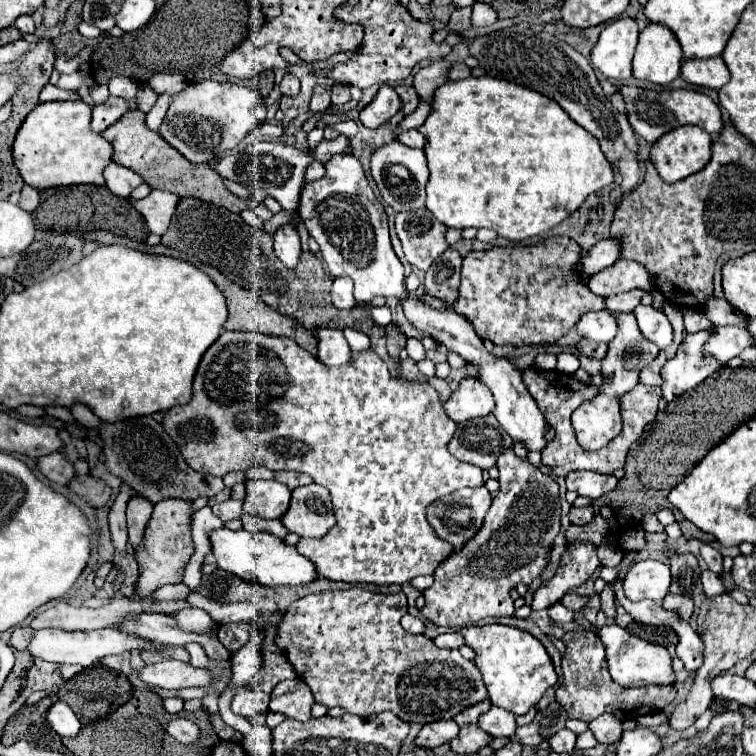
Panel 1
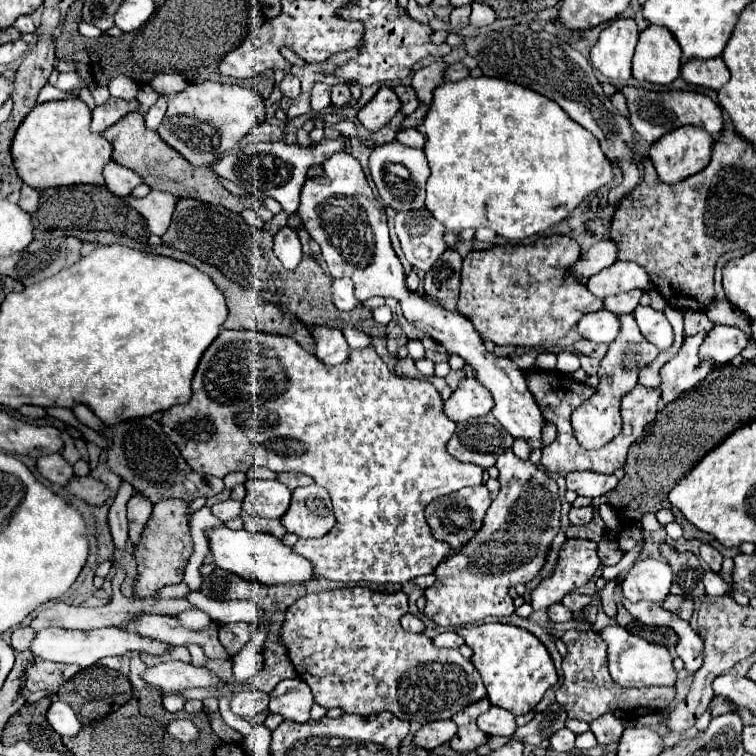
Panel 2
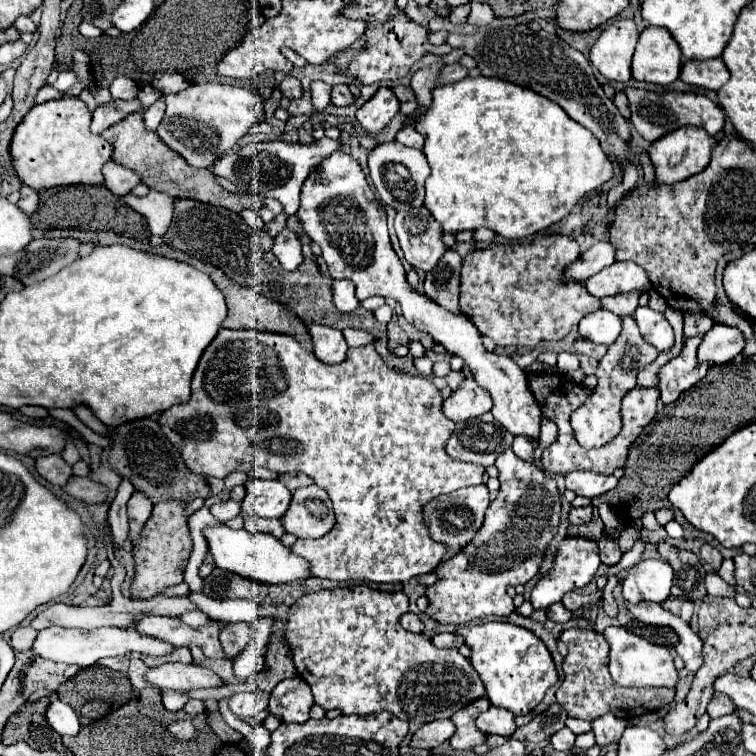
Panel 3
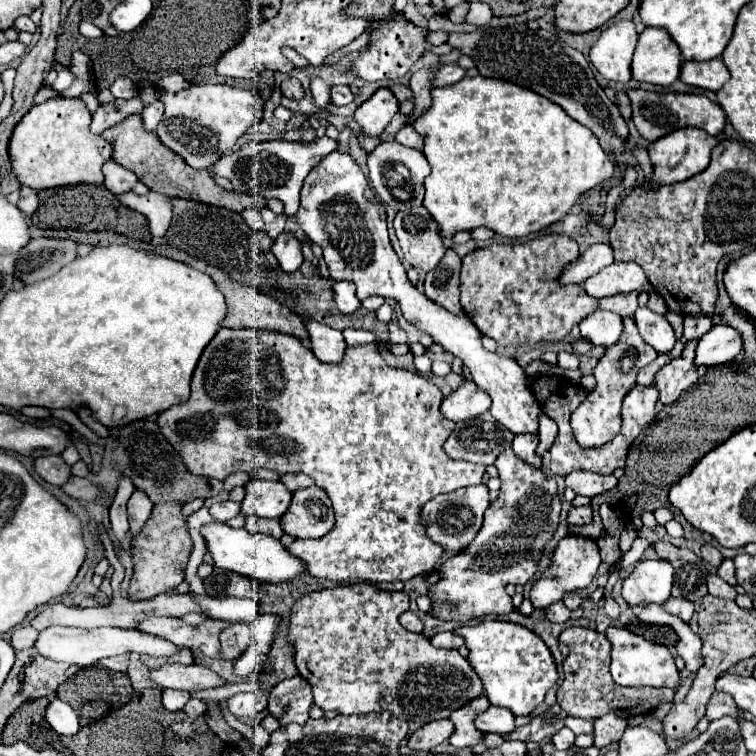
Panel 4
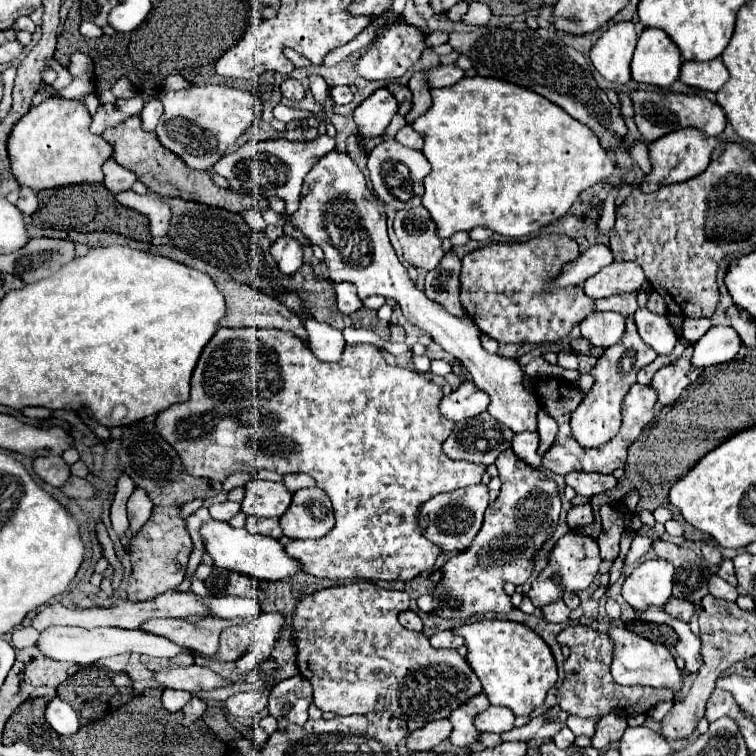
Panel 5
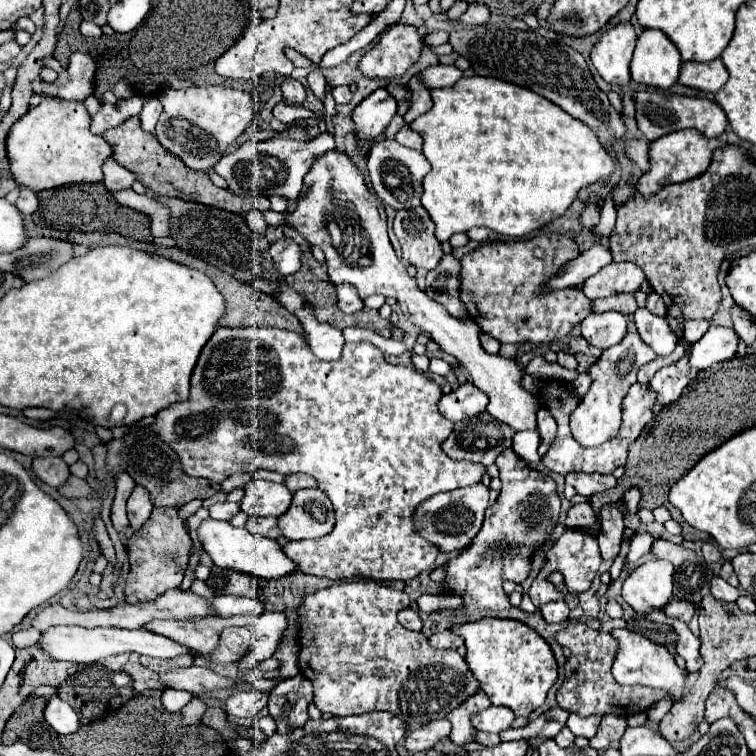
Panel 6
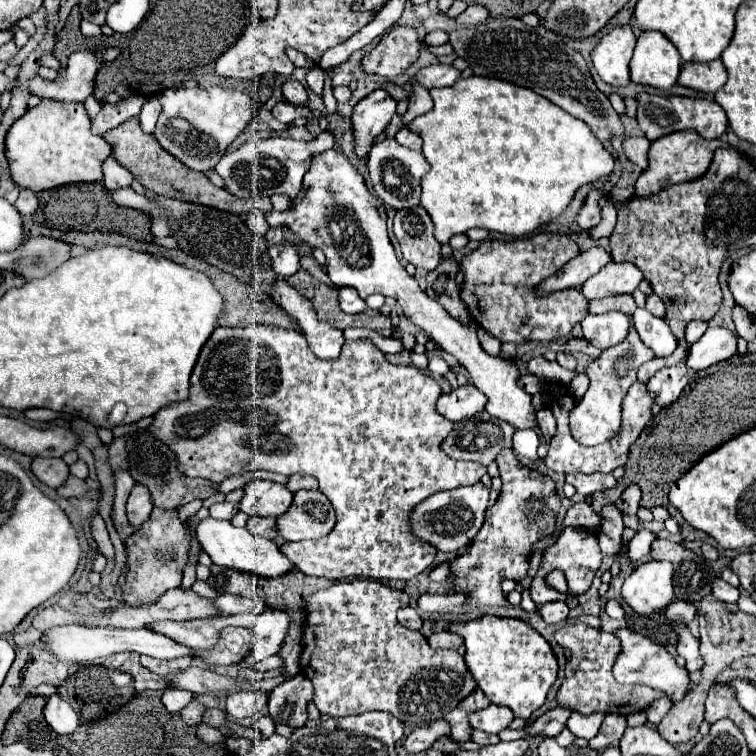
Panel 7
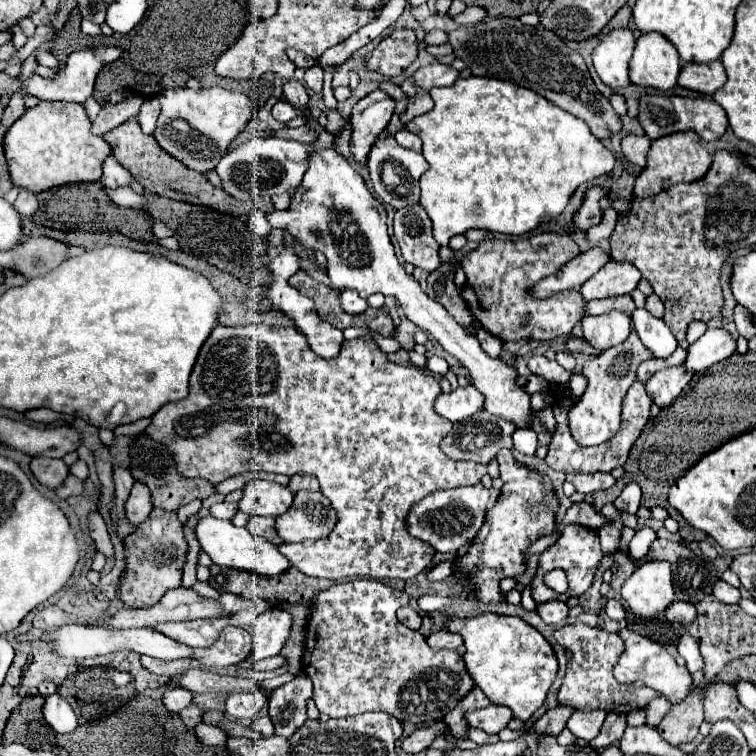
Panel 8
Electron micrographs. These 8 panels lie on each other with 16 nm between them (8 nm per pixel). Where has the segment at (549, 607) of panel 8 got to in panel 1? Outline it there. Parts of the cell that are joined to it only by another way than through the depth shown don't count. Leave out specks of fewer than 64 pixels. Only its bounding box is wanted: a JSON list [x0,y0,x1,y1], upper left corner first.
[548,602,574,624]

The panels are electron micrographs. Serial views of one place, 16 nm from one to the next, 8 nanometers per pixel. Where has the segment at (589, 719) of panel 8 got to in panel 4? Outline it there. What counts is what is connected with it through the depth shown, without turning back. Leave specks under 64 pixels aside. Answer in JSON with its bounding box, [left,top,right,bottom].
[566,718,594,736]

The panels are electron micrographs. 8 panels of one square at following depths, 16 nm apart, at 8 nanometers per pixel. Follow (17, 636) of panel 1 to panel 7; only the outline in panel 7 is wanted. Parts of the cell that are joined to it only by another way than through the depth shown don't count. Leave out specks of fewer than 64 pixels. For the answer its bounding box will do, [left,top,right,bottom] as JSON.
[14,627,43,646]

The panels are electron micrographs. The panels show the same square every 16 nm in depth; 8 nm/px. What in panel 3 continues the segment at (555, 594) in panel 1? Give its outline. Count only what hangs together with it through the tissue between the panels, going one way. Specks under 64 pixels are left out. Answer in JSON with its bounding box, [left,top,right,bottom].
[530,538,600,610]

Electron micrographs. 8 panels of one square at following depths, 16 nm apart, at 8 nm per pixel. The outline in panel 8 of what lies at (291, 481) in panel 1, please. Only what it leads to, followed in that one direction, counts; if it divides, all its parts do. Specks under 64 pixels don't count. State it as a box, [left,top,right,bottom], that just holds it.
[288,474,320,492]

